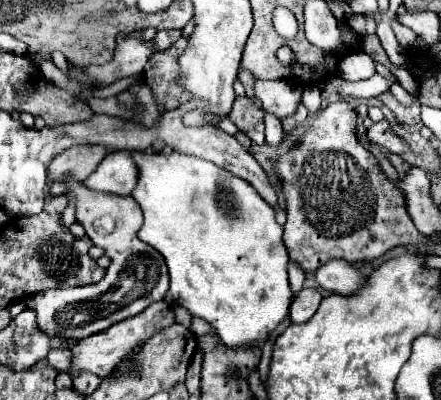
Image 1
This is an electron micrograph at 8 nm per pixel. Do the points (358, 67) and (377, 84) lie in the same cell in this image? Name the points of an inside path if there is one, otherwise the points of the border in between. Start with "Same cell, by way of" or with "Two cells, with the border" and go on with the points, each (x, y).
Two cells, with the border (339, 76), (349, 82), (358, 82), (359, 80), (371, 78), (376, 73)

